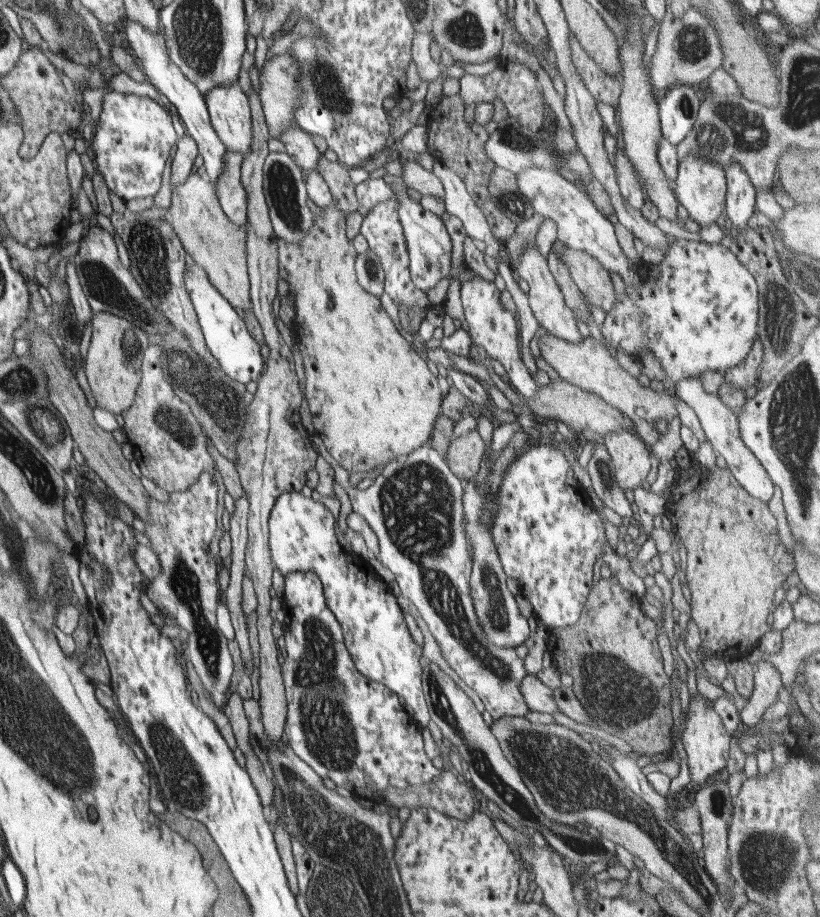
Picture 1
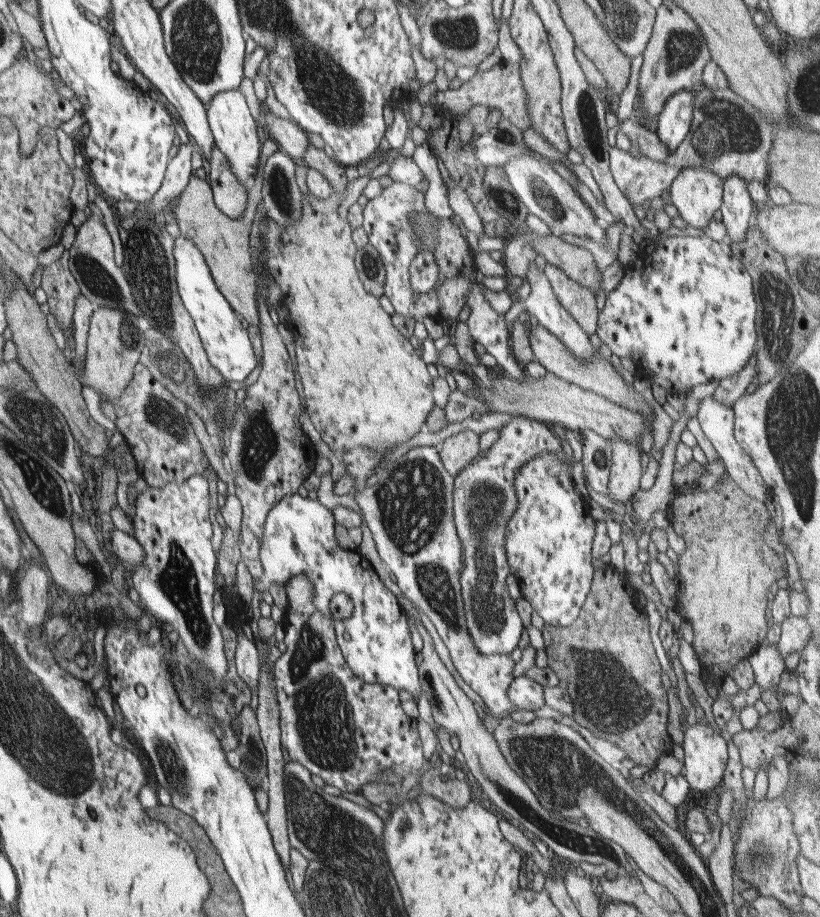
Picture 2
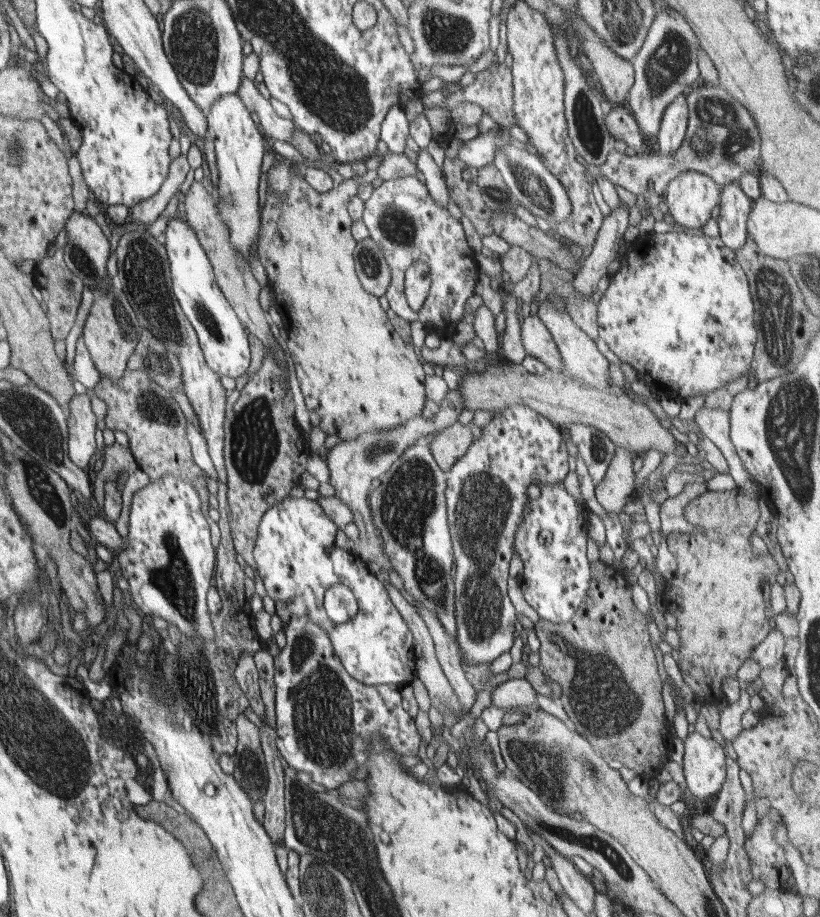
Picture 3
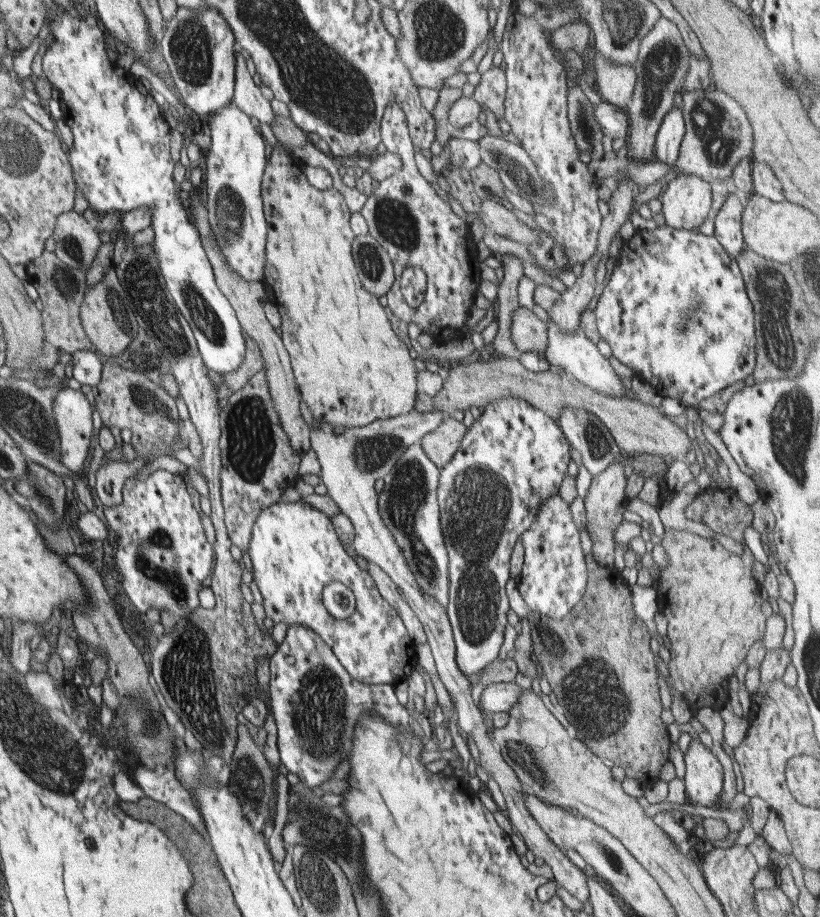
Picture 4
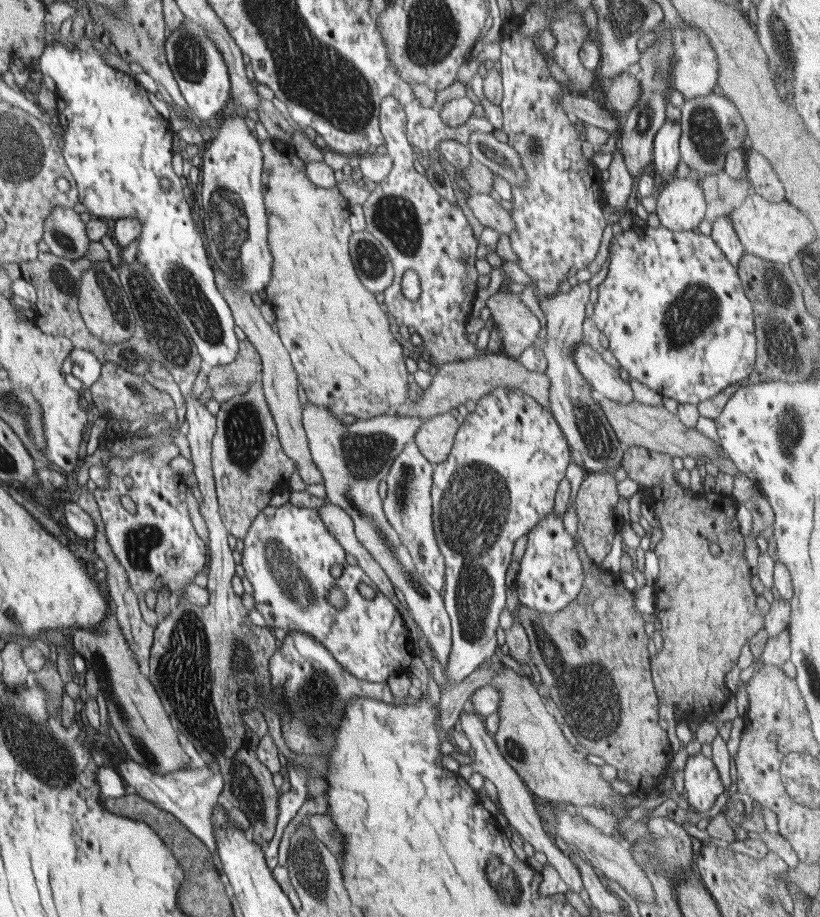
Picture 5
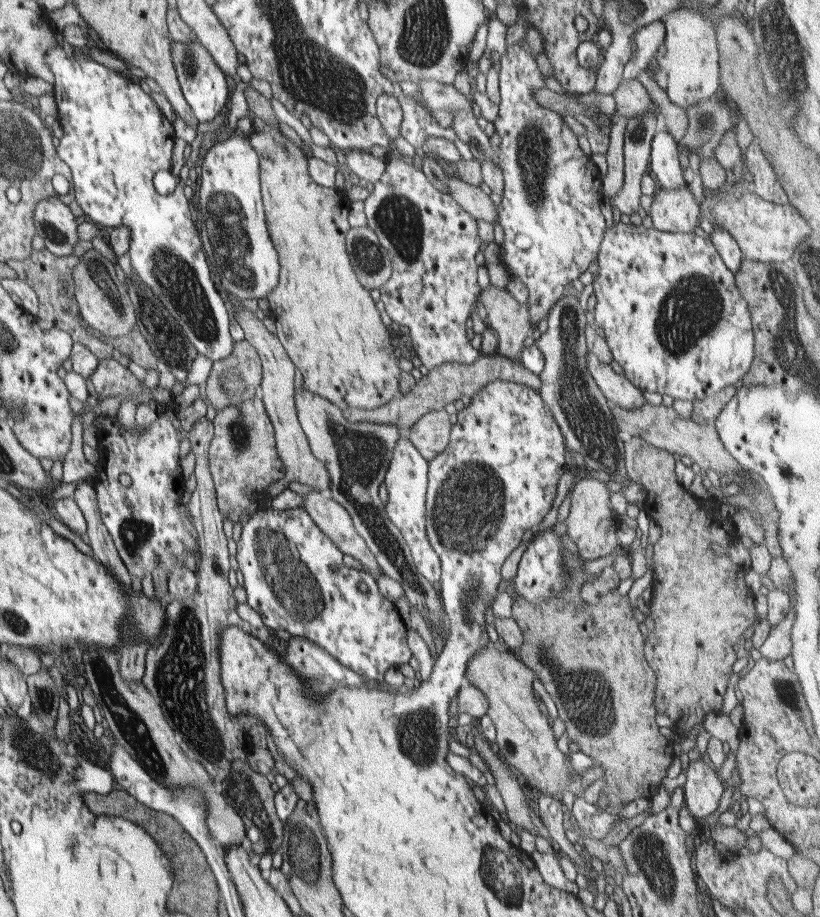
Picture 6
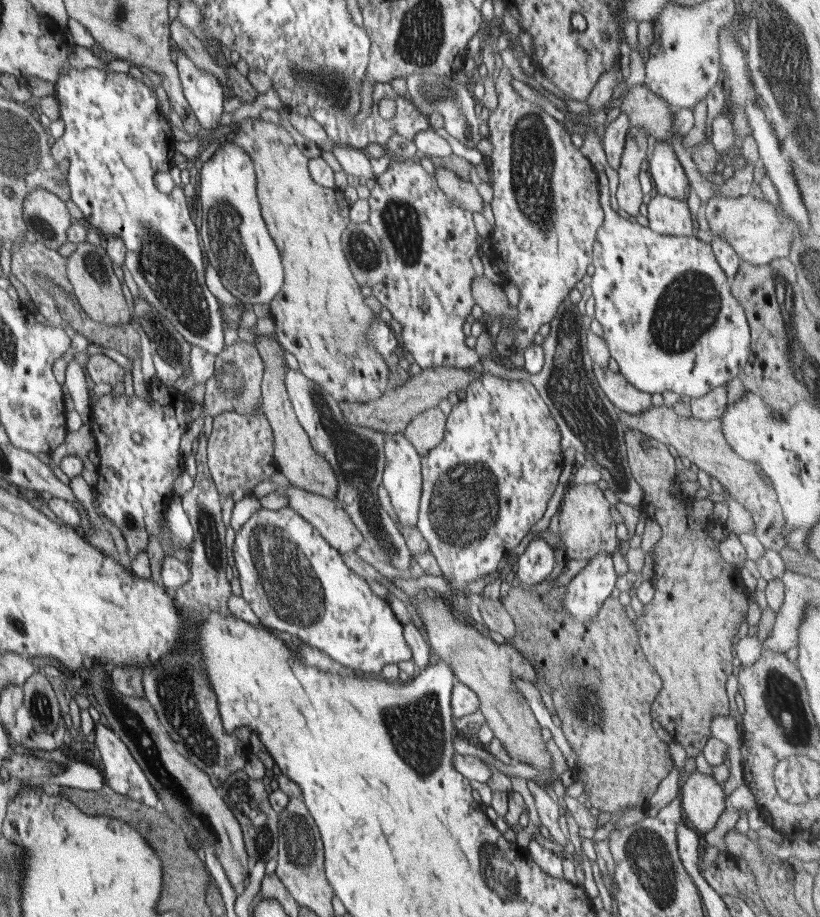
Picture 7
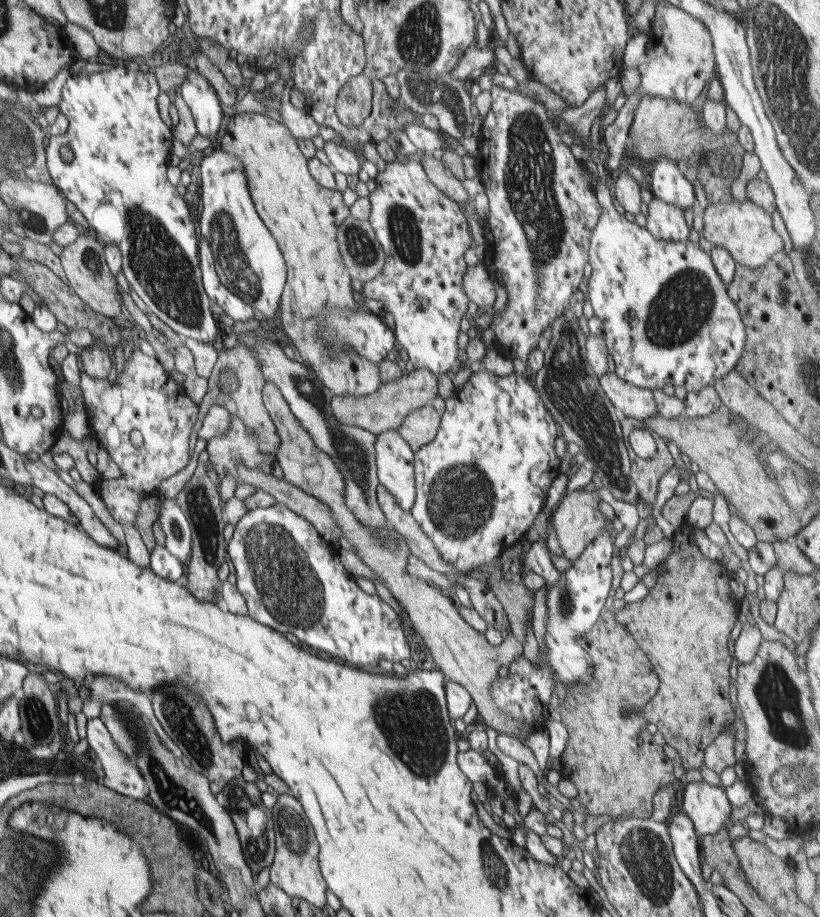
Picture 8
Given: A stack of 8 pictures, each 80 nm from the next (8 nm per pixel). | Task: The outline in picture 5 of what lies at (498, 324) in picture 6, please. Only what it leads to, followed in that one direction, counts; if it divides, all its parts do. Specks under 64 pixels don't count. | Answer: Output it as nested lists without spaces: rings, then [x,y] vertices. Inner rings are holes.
[[[499,290],[486,300],[486,306],[491,310],[490,325],[502,331],[502,354],[517,358],[523,350],[543,339],[540,320],[518,295]]]

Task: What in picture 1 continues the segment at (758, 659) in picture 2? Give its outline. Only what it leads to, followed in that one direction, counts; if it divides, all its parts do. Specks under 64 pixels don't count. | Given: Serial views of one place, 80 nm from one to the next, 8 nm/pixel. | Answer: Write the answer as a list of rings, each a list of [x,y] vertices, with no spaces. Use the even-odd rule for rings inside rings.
[[[769,661],[754,664],[755,687],[748,703],[739,712],[743,728],[752,728],[760,722],[766,708],[779,703],[778,692],[782,689],[781,673]]]

